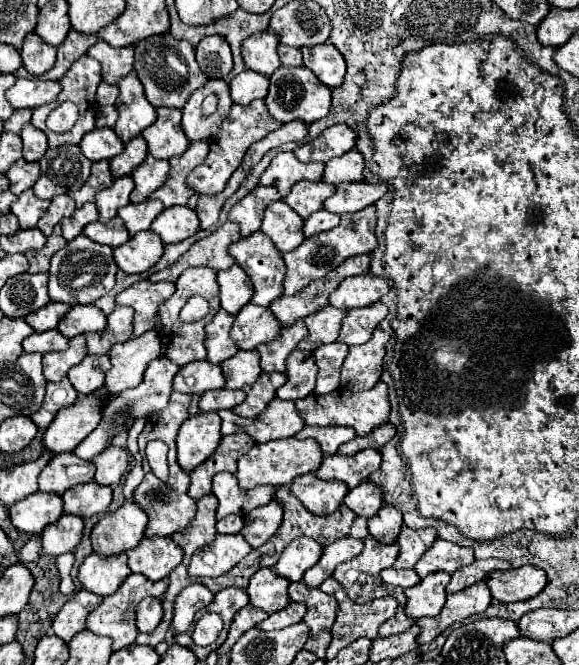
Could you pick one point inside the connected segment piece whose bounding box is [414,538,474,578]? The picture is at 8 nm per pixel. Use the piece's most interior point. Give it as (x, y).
(442, 555)

